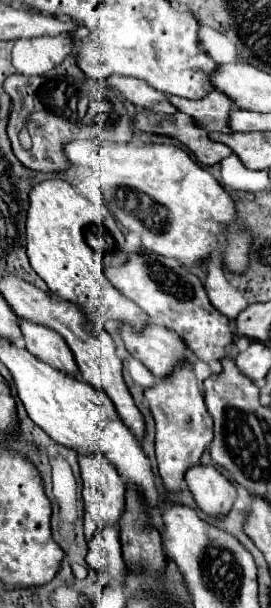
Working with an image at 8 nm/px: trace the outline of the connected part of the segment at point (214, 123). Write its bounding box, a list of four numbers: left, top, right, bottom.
[166,90,234,132]

